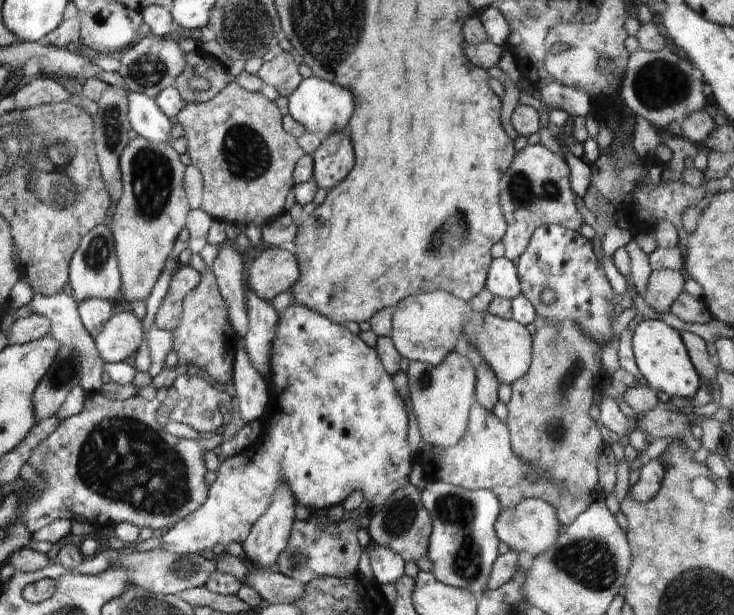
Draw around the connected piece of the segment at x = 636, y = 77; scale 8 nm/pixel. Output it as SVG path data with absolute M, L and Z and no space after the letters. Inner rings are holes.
M664 48L661 51L638 49L627 60L627 71L625 78L621 82L619 96L622 104L634 116L642 116L644 120L648 120L657 130L666 130L672 122L680 125L688 115L702 110L705 111L705 107L709 104L706 95L702 93L704 85L703 74L692 63L688 62L686 58L678 56L669 48Z

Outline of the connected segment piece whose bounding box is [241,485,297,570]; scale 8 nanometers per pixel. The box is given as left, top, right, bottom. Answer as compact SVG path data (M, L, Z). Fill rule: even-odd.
M283 485L273 493L267 511L252 525L250 534L241 544L250 565L272 570L276 568L279 554L287 547L297 502Z

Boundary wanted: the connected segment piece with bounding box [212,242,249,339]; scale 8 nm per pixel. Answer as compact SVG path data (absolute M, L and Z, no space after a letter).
M230 242L219 247L212 270L220 284L219 291L227 302L228 320L240 339L248 332L246 271L242 254Z

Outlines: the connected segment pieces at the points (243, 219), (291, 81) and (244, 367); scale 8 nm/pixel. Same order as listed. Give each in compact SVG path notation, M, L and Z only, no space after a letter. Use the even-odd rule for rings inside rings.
M232 81L206 102L185 103L176 118L184 129L183 136L188 142L186 148L192 165L202 173L204 194L201 208L213 220L239 225L252 223L262 227L282 214L286 196L295 186L293 172L296 163L304 152L297 138L285 131L283 115L276 101L268 100L260 92L250 92Z
M282 51L272 60L264 61L257 75L264 83L276 88L279 96L288 98L303 79L298 72L298 63L294 53Z
M244 341L238 343L238 349L236 356L233 356L233 369L232 369L232 382L234 383L236 396L238 397L238 404L240 413L243 418L246 419L247 428L250 426L250 422L261 418L264 409L268 402L268 387L267 378L256 370L256 367L251 363L248 353L245 349Z

